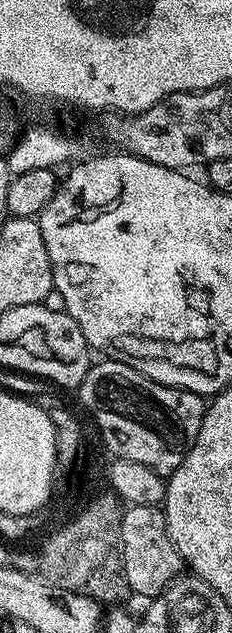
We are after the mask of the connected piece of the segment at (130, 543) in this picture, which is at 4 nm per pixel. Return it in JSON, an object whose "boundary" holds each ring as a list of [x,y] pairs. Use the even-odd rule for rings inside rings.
{"boundary":[[[127,506],[121,520],[119,537],[123,574],[128,587],[139,594],[162,594],[181,574],[181,559],[177,548],[167,535],[167,521],[159,506]]]}

